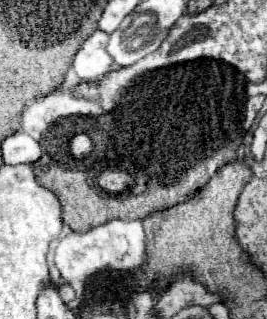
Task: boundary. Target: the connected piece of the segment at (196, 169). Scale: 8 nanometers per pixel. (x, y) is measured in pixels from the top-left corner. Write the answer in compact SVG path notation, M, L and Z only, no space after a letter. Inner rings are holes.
M198 59L188 63L176 63L172 67L156 69L142 75L142 79L136 81L122 95L122 99L112 111L100 114L102 117L96 119L96 131L92 131L96 141L96 151L92 157L148 159L146 167L146 175L150 177L148 189L137 193L132 193L131 190L134 188L130 188L127 192L116 194L118 197L116 195L102 197L94 187L90 187L87 179L91 178L97 183L97 177L105 170L100 169L96 175L90 173L96 167L96 163L102 161L100 158L94 163L91 162L89 165L91 168L78 171L60 167L56 161L50 161L52 157L48 153L44 153L32 165L34 175L40 185L48 187L60 199L62 219L68 225L51 244L53 260L58 241L66 233L70 233L71 229L90 231L100 223L108 223L108 219L126 219L126 221L144 219L152 211L162 211L178 203L184 203L188 197L200 191L204 183L210 181L208 165L216 163L214 155L228 155L228 151L232 151L230 159L234 161L244 135L242 125L247 101L246 82L242 74L238 74L234 67L222 61ZM224 84L232 84L232 89L228 91L228 95L232 93L232 102L228 101L227 104L218 102ZM84 173L86 185L84 185ZM126 193L135 195L125 195Z

